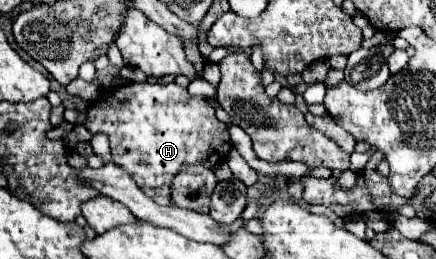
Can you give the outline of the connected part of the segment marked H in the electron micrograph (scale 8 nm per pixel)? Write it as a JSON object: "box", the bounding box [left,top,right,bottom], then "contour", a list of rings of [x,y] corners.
{"box":[85,83,233,205],"contour":[[[125,83],[103,89],[87,107],[85,127],[93,135],[103,133],[109,137],[115,165],[157,205],[173,205],[171,179],[185,165],[199,163],[213,169],[227,159],[233,147],[227,127],[215,117],[215,107],[203,97],[189,95],[187,89],[175,83]]]}

